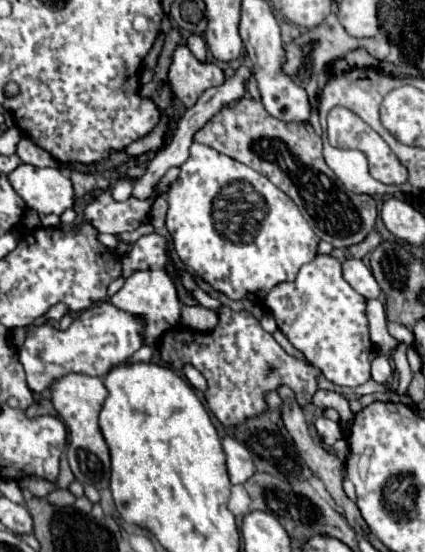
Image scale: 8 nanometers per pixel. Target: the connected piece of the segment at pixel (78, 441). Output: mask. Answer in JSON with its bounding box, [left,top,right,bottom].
[50,373,110,489]

